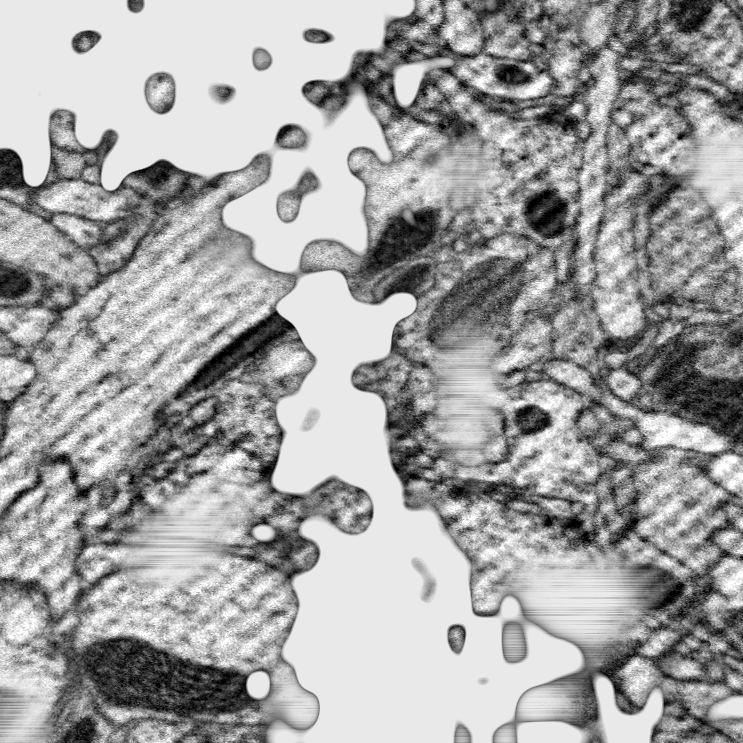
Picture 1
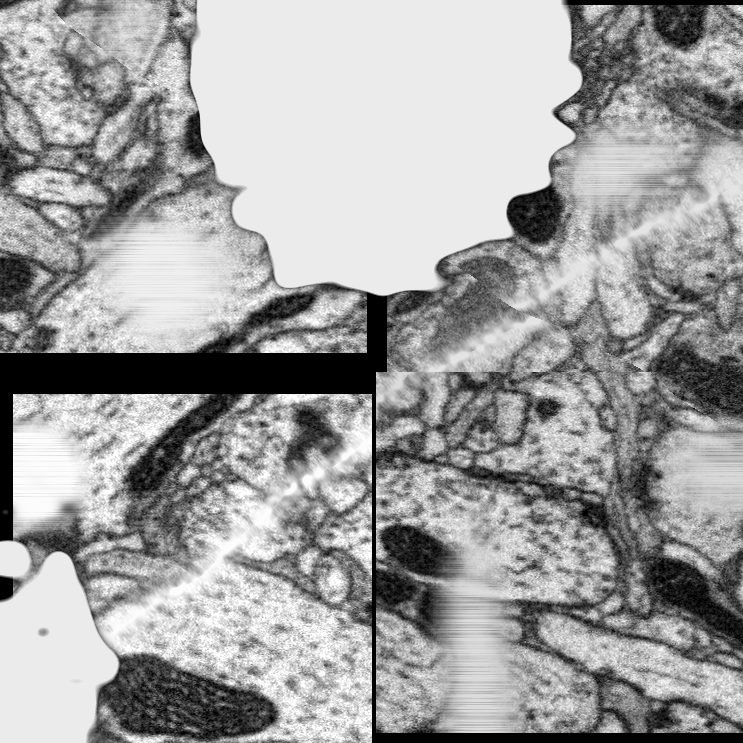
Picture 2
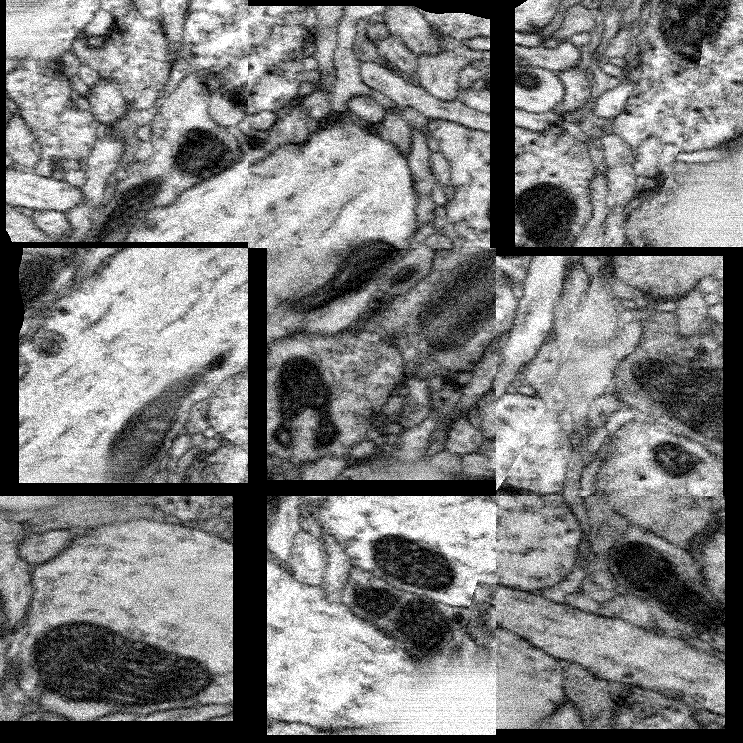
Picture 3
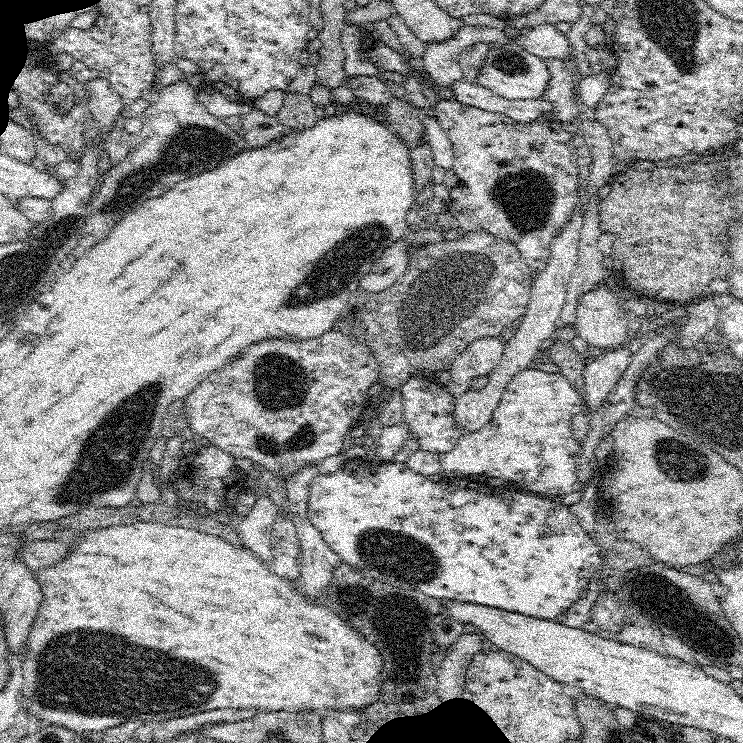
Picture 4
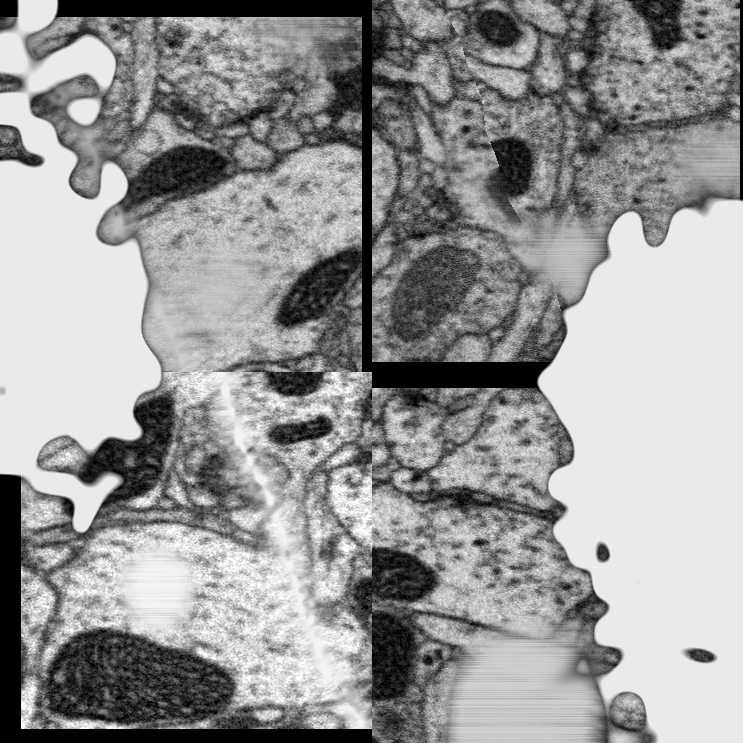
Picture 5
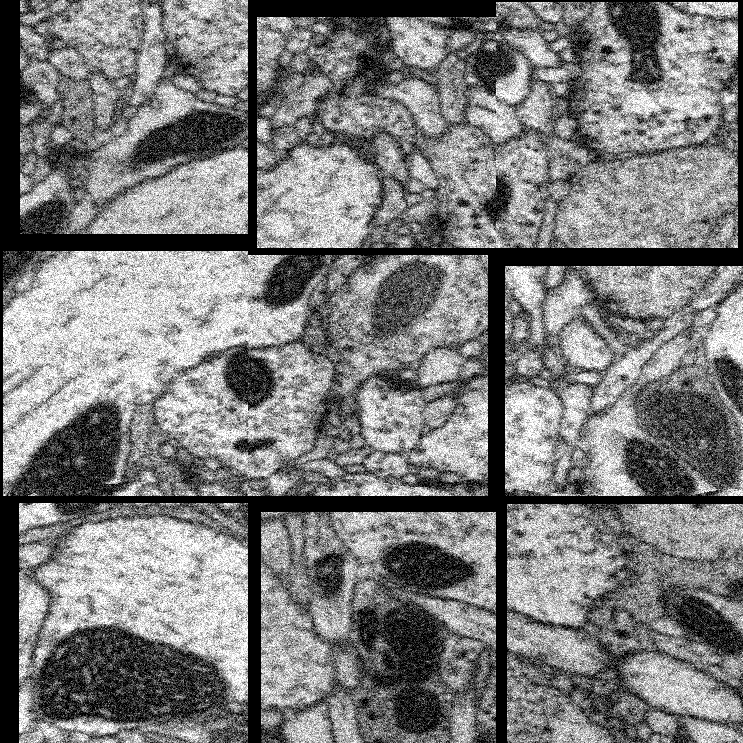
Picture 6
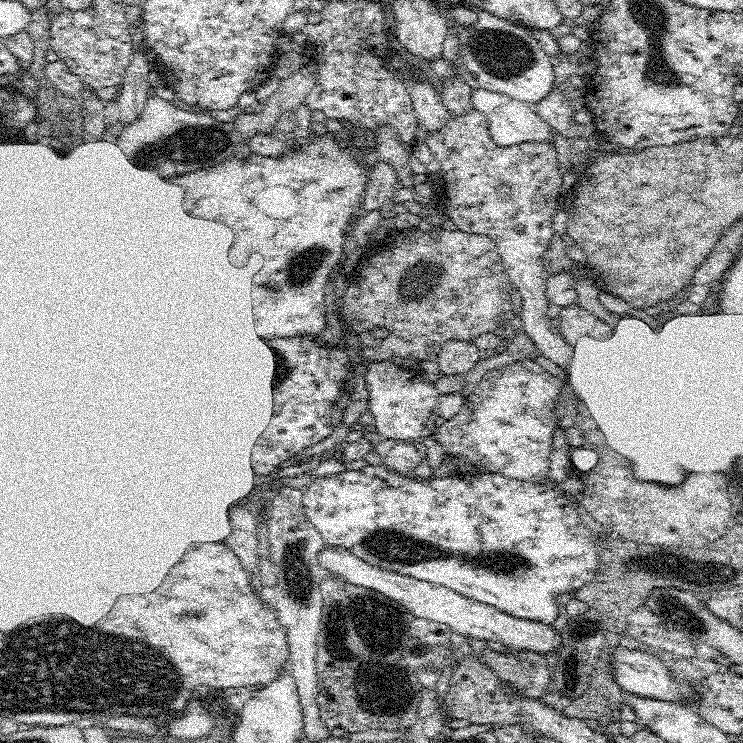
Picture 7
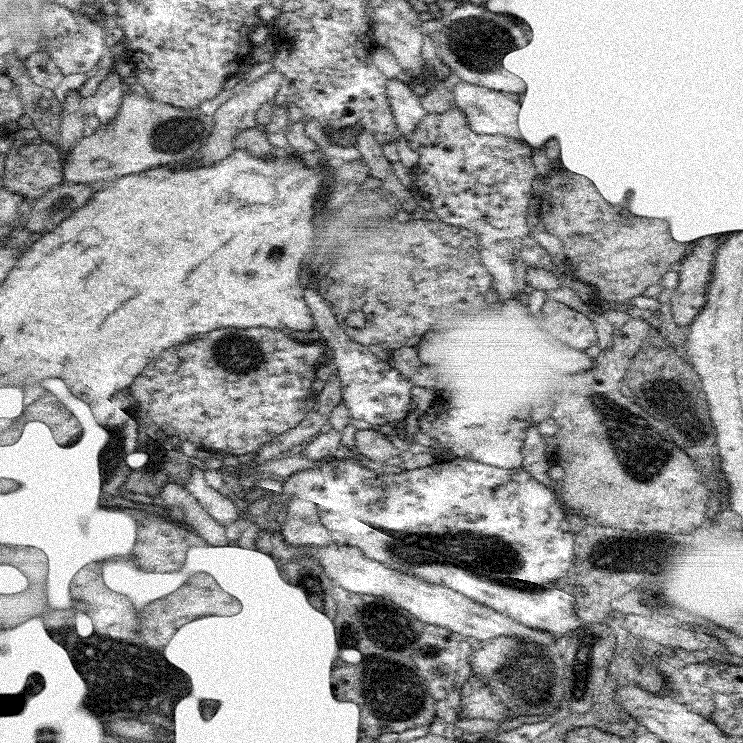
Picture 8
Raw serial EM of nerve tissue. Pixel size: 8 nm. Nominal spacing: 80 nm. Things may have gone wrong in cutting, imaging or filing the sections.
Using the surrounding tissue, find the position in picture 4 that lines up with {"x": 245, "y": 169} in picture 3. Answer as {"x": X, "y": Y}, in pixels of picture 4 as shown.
{"x": 243, "y": 163}

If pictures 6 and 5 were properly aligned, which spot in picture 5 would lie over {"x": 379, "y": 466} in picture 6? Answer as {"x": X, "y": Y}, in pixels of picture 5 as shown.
{"x": 394, "y": 479}

